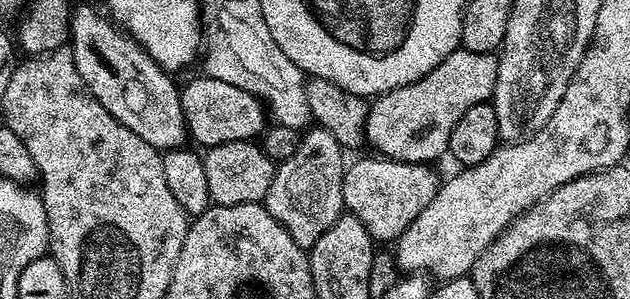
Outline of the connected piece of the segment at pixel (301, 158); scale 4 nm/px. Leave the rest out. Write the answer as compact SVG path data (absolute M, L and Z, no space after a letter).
M322 128L308 129L299 139L299 151L278 163L275 179L265 199L267 210L288 230L297 244L314 247L315 241L344 213L344 147Z

